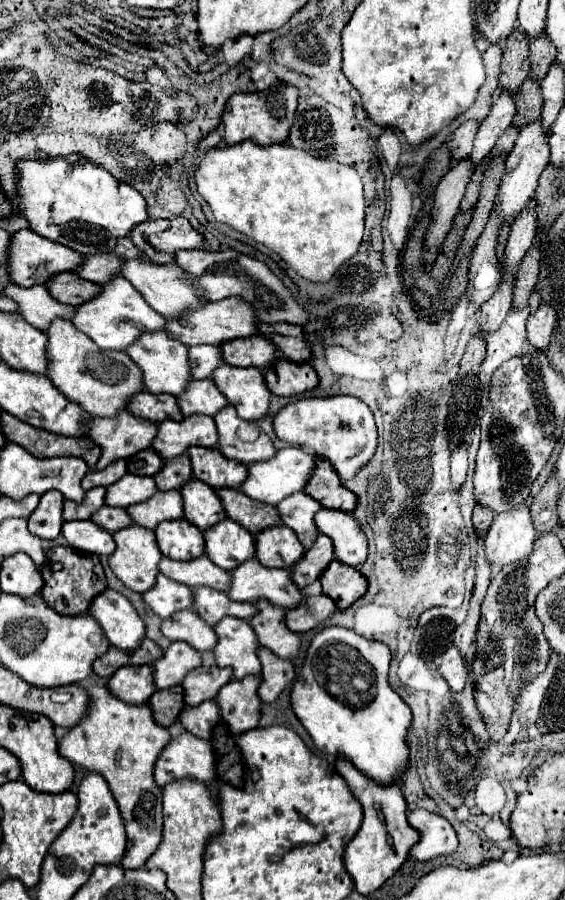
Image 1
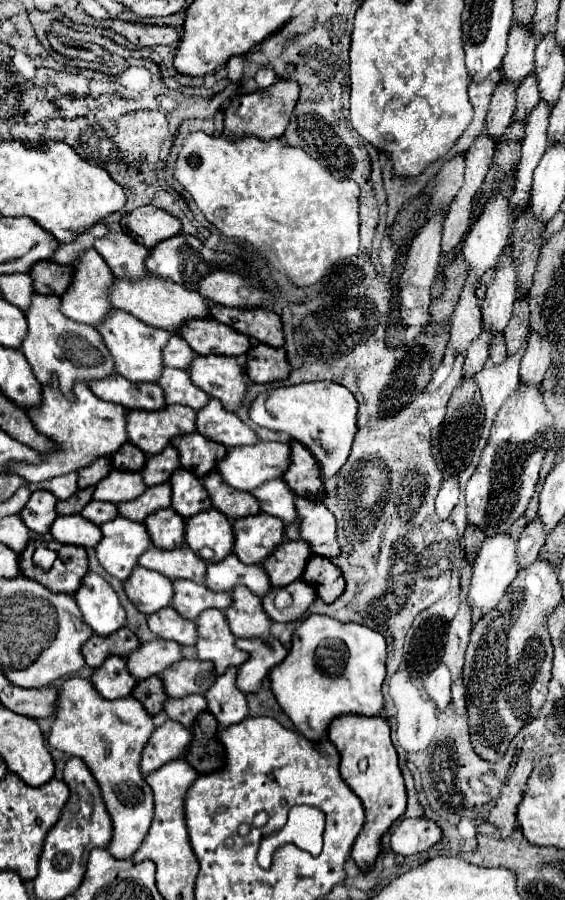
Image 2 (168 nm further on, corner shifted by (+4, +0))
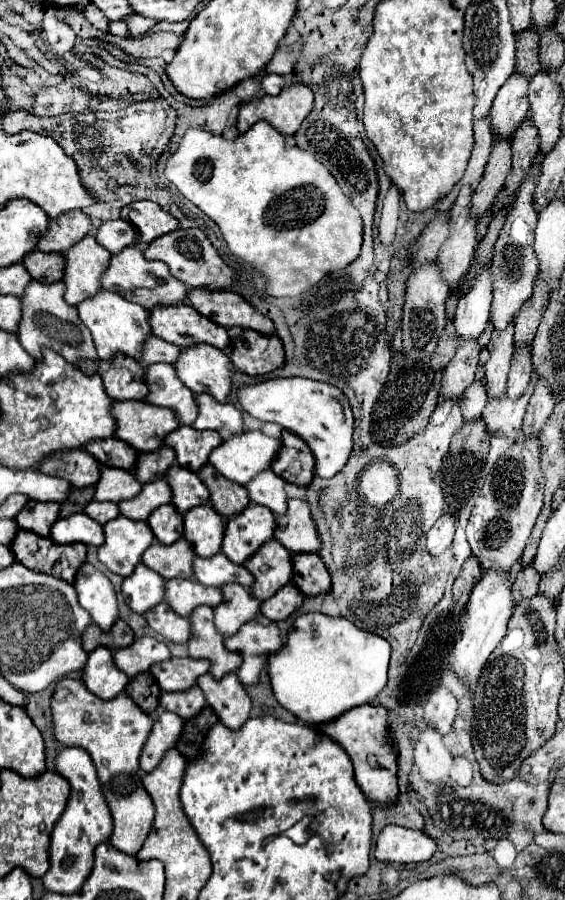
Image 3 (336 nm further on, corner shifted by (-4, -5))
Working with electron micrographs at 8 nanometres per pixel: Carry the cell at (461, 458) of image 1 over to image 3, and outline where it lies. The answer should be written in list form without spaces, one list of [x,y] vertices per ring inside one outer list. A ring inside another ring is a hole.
[[[441,515],[439,521],[433,525],[433,529],[427,533],[427,551],[437,557],[441,555],[453,541],[455,533],[455,517],[453,515]]]

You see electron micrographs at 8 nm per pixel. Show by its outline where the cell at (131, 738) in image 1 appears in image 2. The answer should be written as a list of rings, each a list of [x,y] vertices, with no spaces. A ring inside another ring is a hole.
[[[69,678],[59,690],[59,708],[49,734],[49,746],[67,756],[81,758],[93,772],[105,806],[113,820],[113,840],[109,852],[113,858],[131,860],[133,852],[143,844],[153,820],[153,790],[147,786],[139,762],[141,748],[153,734],[153,720],[133,696],[105,700],[95,686],[83,678]]]

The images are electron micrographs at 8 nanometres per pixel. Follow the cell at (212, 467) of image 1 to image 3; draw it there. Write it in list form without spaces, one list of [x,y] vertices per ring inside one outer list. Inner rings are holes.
[[[179,427],[165,437],[165,445],[177,455],[177,463],[197,473],[207,463],[209,453],[221,445],[223,439],[217,431],[197,431],[193,427]]]

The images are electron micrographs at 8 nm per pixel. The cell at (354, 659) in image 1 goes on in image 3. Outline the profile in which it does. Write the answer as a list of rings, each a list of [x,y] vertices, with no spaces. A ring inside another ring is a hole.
[[[303,613],[293,621],[285,645],[277,653],[273,653],[273,657],[269,657],[267,673],[271,679],[273,695],[285,709],[289,709],[293,715],[303,719],[307,725],[321,725],[333,721],[347,709],[371,703],[377,697],[377,693],[387,685],[389,653],[391,647],[383,637],[355,627],[345,617]]]

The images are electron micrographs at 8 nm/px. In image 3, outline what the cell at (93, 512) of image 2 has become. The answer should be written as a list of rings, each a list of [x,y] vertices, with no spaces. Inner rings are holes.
[[[91,501],[91,503],[85,507],[85,513],[87,513],[91,519],[95,519],[97,523],[105,525],[107,521],[119,517],[119,507],[117,507],[115,503],[109,503],[109,501],[107,501],[107,503]]]

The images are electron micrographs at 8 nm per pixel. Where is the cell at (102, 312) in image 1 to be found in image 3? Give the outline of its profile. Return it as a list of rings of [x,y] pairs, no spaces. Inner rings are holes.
[[[85,235],[85,239],[73,245],[73,249],[67,249],[63,257],[65,257],[65,277],[63,277],[65,301],[69,305],[77,305],[93,297],[93,293],[101,289],[99,277],[107,269],[111,253],[105,247],[101,247],[95,241],[95,237]]]

